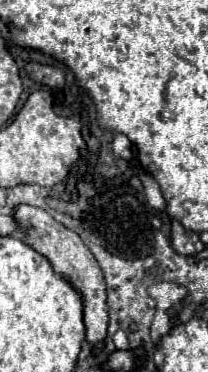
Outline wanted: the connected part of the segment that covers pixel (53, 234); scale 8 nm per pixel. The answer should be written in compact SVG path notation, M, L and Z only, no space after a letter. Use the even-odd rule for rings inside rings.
M20 206L16 210L16 220L24 226L30 226L26 238L28 244L40 252L42 256L46 256L52 266L54 272L60 274L62 278L66 278L72 288L82 296L82 304L84 304L84 326L86 326L86 340L90 342L92 350L100 352L104 350L106 344L106 332L108 332L108 302L106 302L106 282L104 282L104 274L96 262L96 258L92 256L92 252L84 246L84 242L80 240L80 236L72 230L68 230L66 226L62 226L60 222L56 222L48 212L34 208L34 206Z

